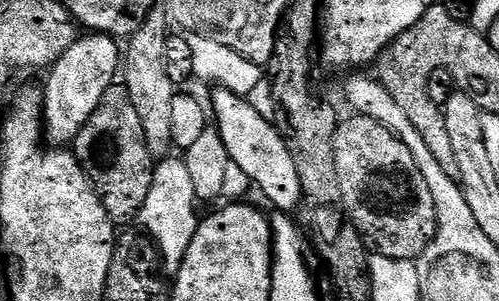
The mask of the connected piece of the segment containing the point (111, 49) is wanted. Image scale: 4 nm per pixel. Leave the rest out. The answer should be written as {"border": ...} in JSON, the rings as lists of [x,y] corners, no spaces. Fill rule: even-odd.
{"border":[[[106,33],[77,36],[73,45],[47,70],[48,85],[43,88],[44,124],[47,140],[53,146],[64,147],[75,142],[90,115],[98,111],[102,95],[117,84],[122,69],[122,49],[116,45],[119,45],[117,38]]]}

